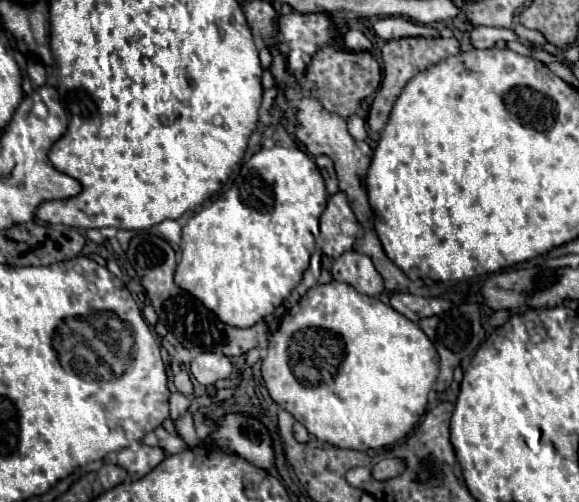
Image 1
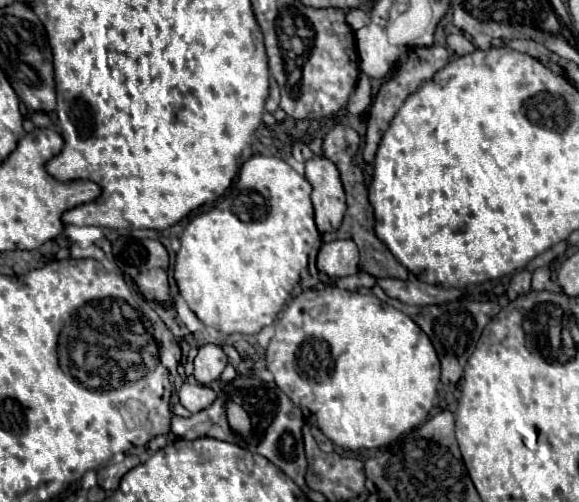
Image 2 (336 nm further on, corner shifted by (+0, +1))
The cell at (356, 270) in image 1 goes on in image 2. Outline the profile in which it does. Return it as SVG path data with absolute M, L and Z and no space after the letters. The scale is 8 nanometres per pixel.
M352 240L324 242L318 252L318 270L330 278L358 272L358 248Z

